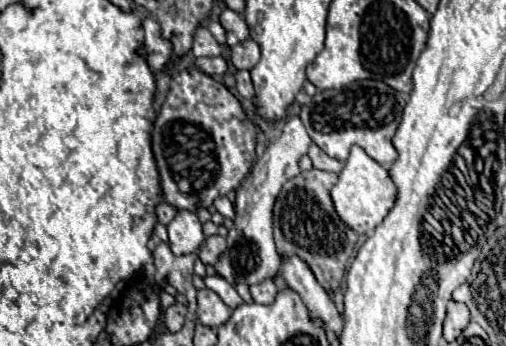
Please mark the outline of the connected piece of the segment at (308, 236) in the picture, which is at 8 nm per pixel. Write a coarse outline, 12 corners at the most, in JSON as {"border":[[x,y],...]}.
{"border":[[303,171],[273,209],[277,251],[295,251],[327,291],[357,235],[331,207],[335,173]]}

